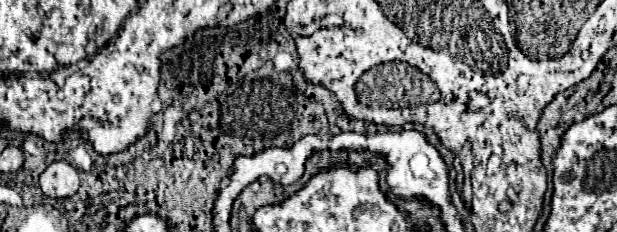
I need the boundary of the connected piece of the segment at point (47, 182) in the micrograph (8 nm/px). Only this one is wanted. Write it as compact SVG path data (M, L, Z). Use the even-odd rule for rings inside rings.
M54 161L42 175L40 175L40 187L46 197L62 199L72 197L80 187L80 177L76 167L72 167L66 161Z

